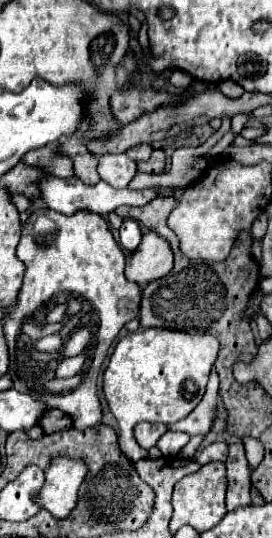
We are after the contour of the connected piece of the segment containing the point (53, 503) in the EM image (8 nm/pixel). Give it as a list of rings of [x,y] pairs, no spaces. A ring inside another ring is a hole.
[[[57,458],[49,472],[45,472],[45,486],[39,492],[37,502],[49,510],[55,518],[65,518],[77,502],[77,490],[85,476],[85,464],[69,458]]]

